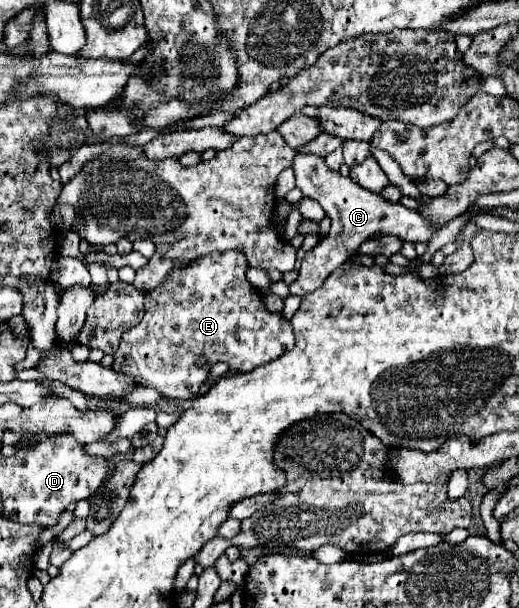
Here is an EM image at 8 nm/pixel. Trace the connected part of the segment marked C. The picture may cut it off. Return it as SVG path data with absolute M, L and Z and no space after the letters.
M298 152L294 156L292 170L296 176L296 186L302 190L304 196L320 202L326 216L332 218L332 228L328 236L322 242L318 242L316 248L306 252L302 266L298 270L298 278L296 282L290 284L290 296L306 296L318 290L326 282L326 276L330 276L344 260L348 260L358 248L358 244L368 240L372 234L374 236L398 236L400 240L406 240L412 244L430 242L430 238L436 234L436 226L428 218L418 214L418 210L392 204L384 200L380 194L374 194L358 186L348 176L342 176L340 172L330 170L322 156Z

